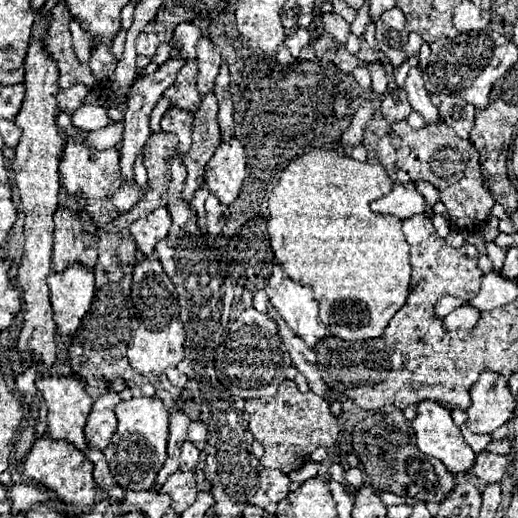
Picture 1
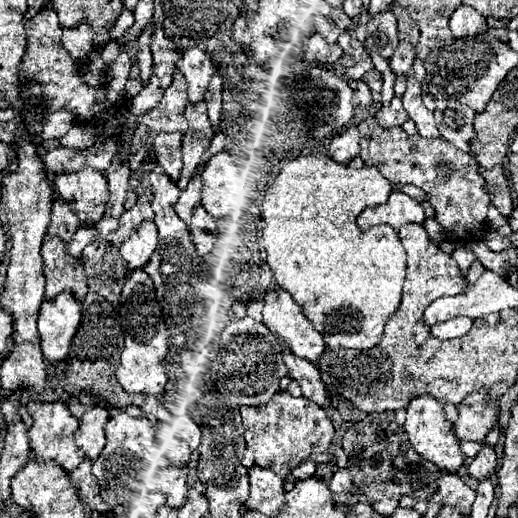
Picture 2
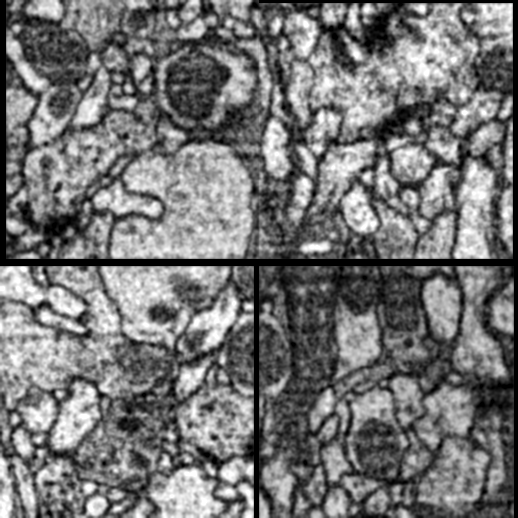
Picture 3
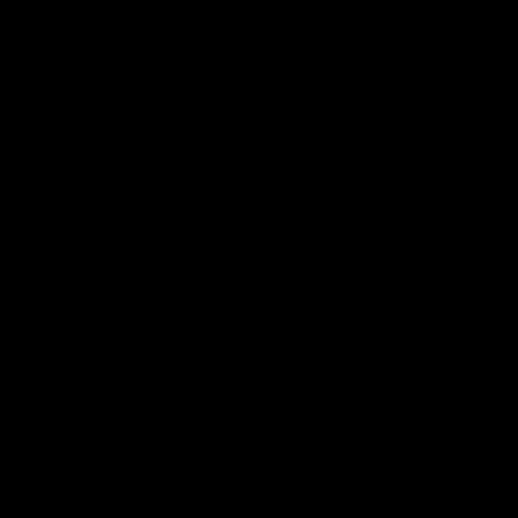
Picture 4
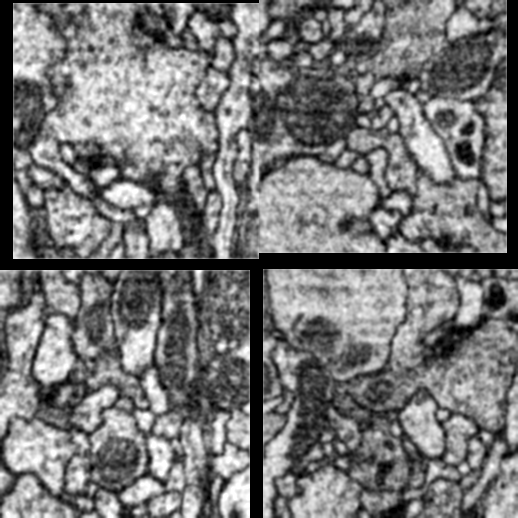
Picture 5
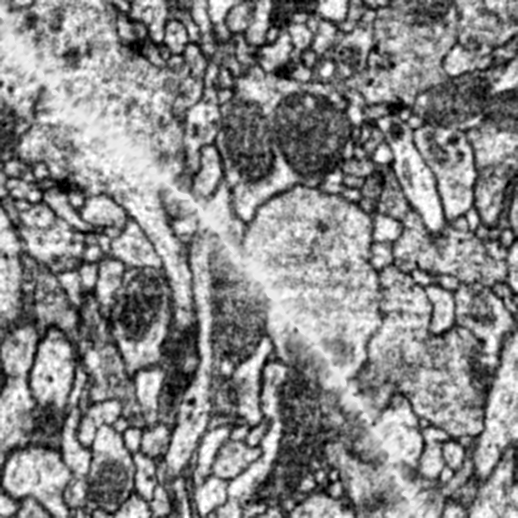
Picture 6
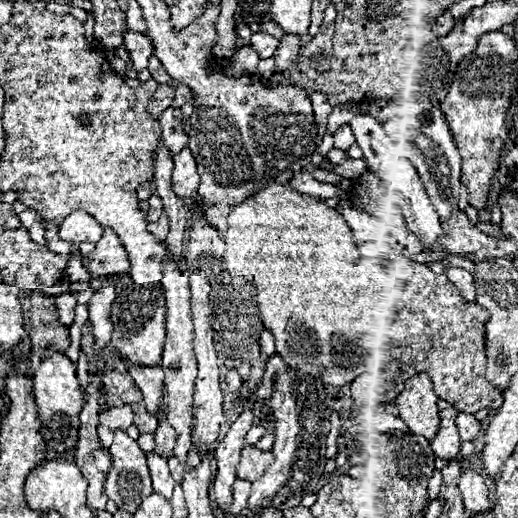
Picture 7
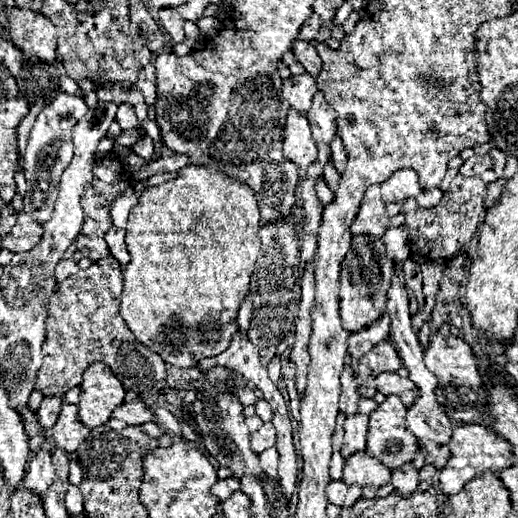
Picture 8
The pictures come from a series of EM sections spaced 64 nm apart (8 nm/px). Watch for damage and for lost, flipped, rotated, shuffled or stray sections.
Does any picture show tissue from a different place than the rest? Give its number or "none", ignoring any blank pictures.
none

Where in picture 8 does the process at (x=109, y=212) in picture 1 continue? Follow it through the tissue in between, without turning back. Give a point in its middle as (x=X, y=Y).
(x=403, y=185)

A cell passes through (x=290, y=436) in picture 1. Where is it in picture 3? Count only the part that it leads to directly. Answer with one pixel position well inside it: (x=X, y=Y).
(x=223, y=424)

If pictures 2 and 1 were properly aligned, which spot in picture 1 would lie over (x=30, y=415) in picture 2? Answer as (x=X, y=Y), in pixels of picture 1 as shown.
(x=42, y=396)

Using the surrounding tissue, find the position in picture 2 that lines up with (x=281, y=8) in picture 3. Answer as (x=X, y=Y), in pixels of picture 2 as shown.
(x=215, y=36)

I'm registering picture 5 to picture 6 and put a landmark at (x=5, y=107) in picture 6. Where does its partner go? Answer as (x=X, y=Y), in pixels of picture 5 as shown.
(x=32, y=89)

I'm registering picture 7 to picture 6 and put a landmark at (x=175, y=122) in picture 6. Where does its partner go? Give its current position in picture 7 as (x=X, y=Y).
(x=150, y=137)

